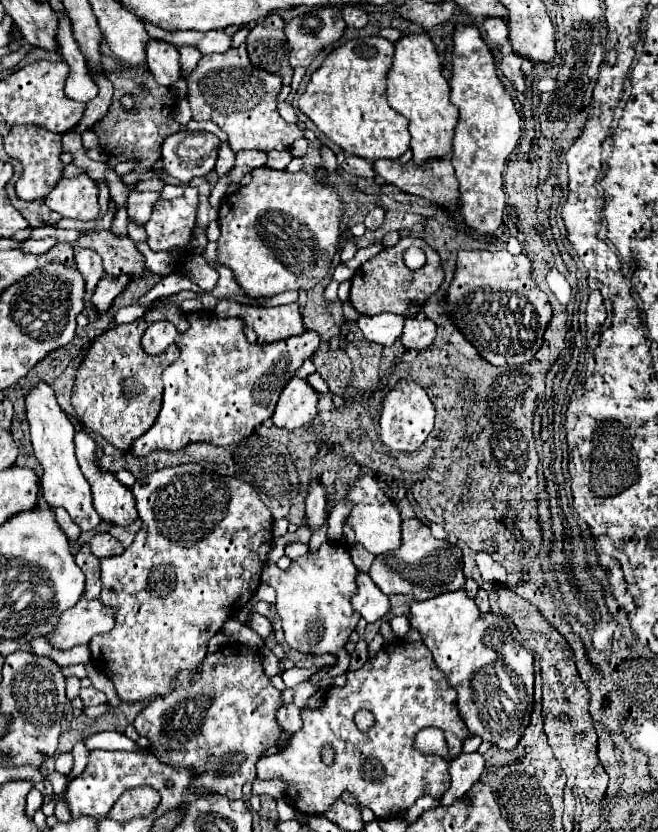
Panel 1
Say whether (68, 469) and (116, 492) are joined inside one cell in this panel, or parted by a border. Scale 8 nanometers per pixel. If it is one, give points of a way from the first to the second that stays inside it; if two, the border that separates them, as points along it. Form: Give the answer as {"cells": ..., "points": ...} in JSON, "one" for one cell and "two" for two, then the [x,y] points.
{"cells":"two","points":[[77,429],[75,434],[75,452],[82,473],[91,487],[94,509],[96,509],[97,514],[103,520]]}

